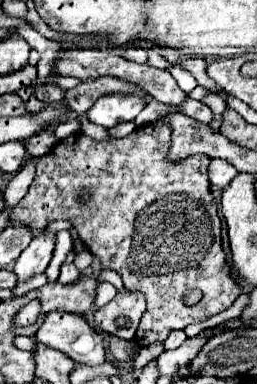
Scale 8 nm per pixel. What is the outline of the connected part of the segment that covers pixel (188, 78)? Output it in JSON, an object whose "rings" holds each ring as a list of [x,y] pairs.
{"rings":[[[171,67],[171,71],[169,71],[173,77],[175,77],[175,81],[179,83],[179,87],[185,91],[185,93],[191,93],[195,87],[197,87],[197,81],[193,79],[193,75],[191,73],[187,73],[185,69],[177,69],[177,67]]]}

